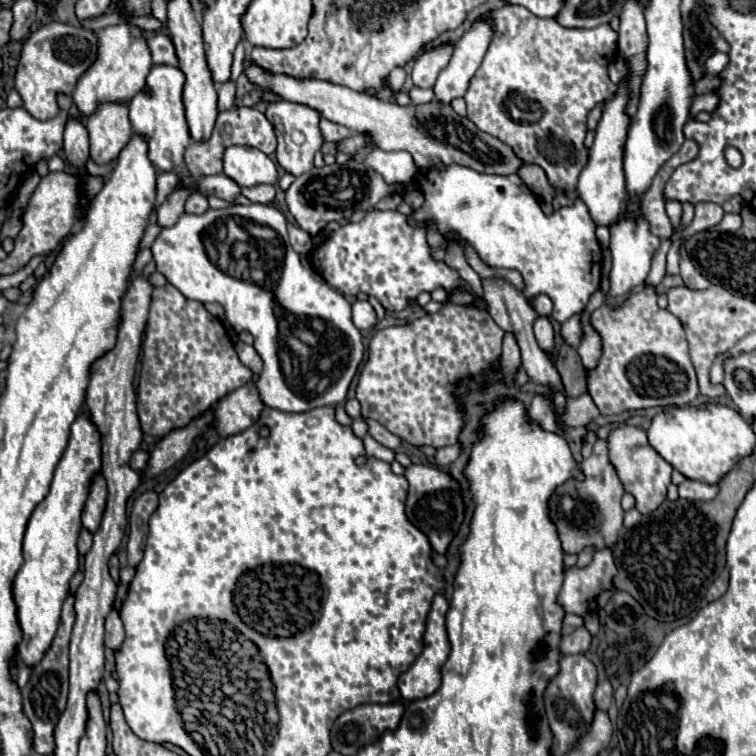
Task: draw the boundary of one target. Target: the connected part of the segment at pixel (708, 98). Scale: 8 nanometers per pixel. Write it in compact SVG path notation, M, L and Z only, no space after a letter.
M709 92L709 94L701 94L693 100L693 106L691 106L691 118L697 114L697 112L709 112L713 114L719 106L719 94L717 92Z

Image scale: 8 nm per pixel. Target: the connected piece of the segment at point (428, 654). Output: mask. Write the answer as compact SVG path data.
M435 596L431 612L427 616L427 628L425 628L425 636L423 636L423 652L413 662L413 666L405 674L399 676L399 690L405 700L427 698L433 692L437 692L437 688L441 686L441 666L445 664L445 660L449 656L449 640L447 640L447 630L445 630L447 610L449 610L449 602L443 596Z

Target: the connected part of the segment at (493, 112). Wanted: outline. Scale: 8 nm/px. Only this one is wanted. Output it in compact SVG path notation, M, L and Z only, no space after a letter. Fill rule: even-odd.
M521 6L489 10L479 18L493 24L493 38L465 94L467 118L479 130L509 144L527 164L539 164L555 188L557 184L575 188L579 172L587 164L587 148L583 146L587 114L599 102L613 96L617 88L607 76L607 64L617 46L617 32L613 32L609 24L599 24L595 28L565 28L557 20L537 20L537 16Z

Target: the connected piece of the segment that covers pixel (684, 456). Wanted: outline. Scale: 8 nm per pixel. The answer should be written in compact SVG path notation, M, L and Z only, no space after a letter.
M705 404L701 408L683 406L659 412L651 426L647 428L649 444L685 478L717 484L721 478L733 470L741 456L751 456L755 448L753 428L741 418L739 412L721 406Z

